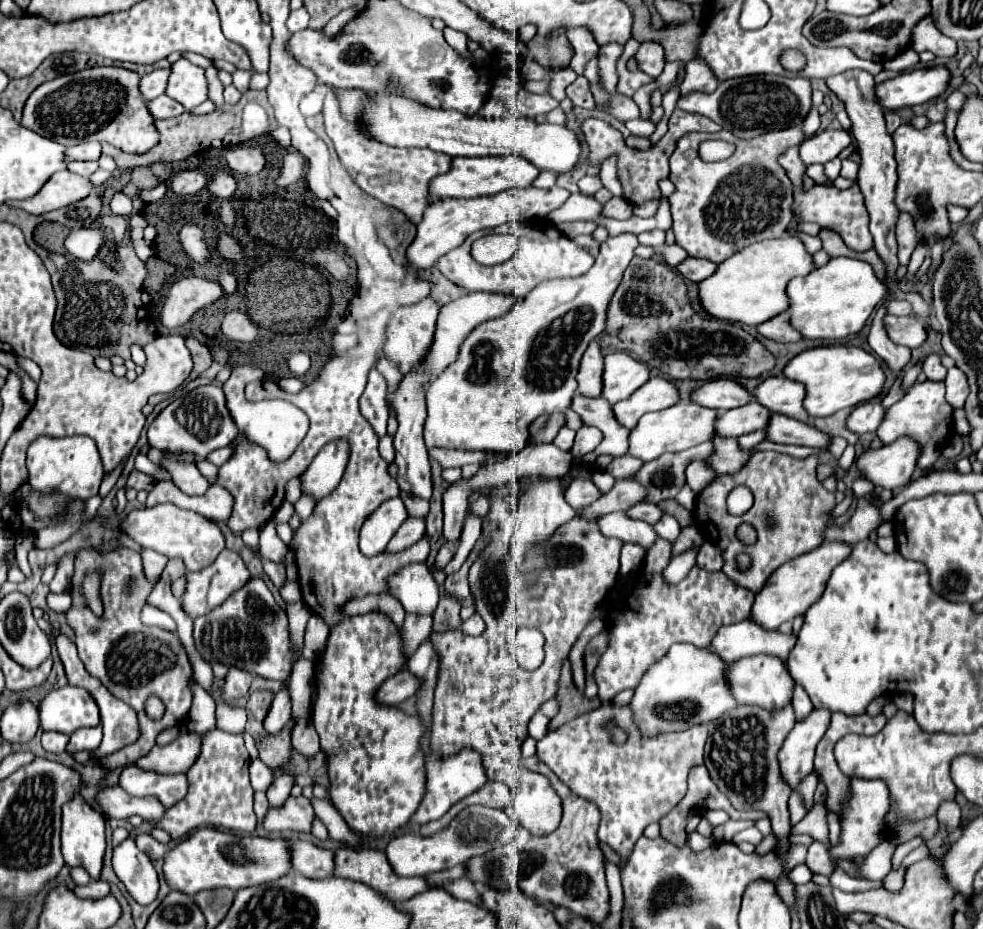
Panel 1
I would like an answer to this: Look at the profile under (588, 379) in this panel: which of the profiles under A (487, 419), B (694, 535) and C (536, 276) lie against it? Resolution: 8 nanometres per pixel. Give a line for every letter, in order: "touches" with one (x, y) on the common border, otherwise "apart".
A: touches (579, 364)
B: apart
C: apart

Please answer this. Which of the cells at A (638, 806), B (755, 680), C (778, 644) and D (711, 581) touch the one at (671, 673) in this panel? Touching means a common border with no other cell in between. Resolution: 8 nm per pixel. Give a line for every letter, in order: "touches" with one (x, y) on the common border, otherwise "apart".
A: touches (659, 734)
B: touches (728, 685)
C: touches (716, 655)
D: touches (664, 654)

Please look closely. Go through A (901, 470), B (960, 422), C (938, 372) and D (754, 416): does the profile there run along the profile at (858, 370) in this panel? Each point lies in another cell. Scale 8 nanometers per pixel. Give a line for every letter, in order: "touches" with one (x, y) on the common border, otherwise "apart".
A: apart
B: apart
C: apart
D: apart

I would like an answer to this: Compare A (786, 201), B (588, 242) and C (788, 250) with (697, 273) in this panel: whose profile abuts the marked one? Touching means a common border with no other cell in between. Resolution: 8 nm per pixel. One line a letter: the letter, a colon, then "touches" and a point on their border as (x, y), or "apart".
A: touches (703, 258)
B: apart
C: touches (710, 275)

